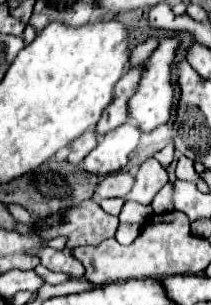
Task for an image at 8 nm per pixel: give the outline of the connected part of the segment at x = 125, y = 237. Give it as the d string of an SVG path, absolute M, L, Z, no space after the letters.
M124 225L116 231L116 240L124 245L130 245L140 234L140 225Z

